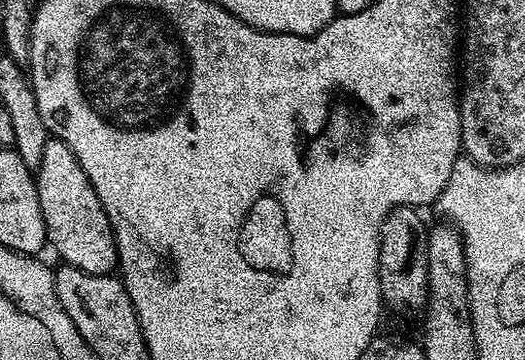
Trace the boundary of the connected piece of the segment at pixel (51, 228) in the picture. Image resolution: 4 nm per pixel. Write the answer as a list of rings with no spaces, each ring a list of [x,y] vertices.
[[[49,138],[40,167],[35,169],[34,175],[48,244],[56,247],[57,254],[61,256],[59,259],[86,270],[86,274],[109,275],[118,264],[110,218],[106,218],[106,210],[102,202],[98,202],[98,194],[94,194],[94,186],[74,158],[70,146],[66,146],[64,140]]]

